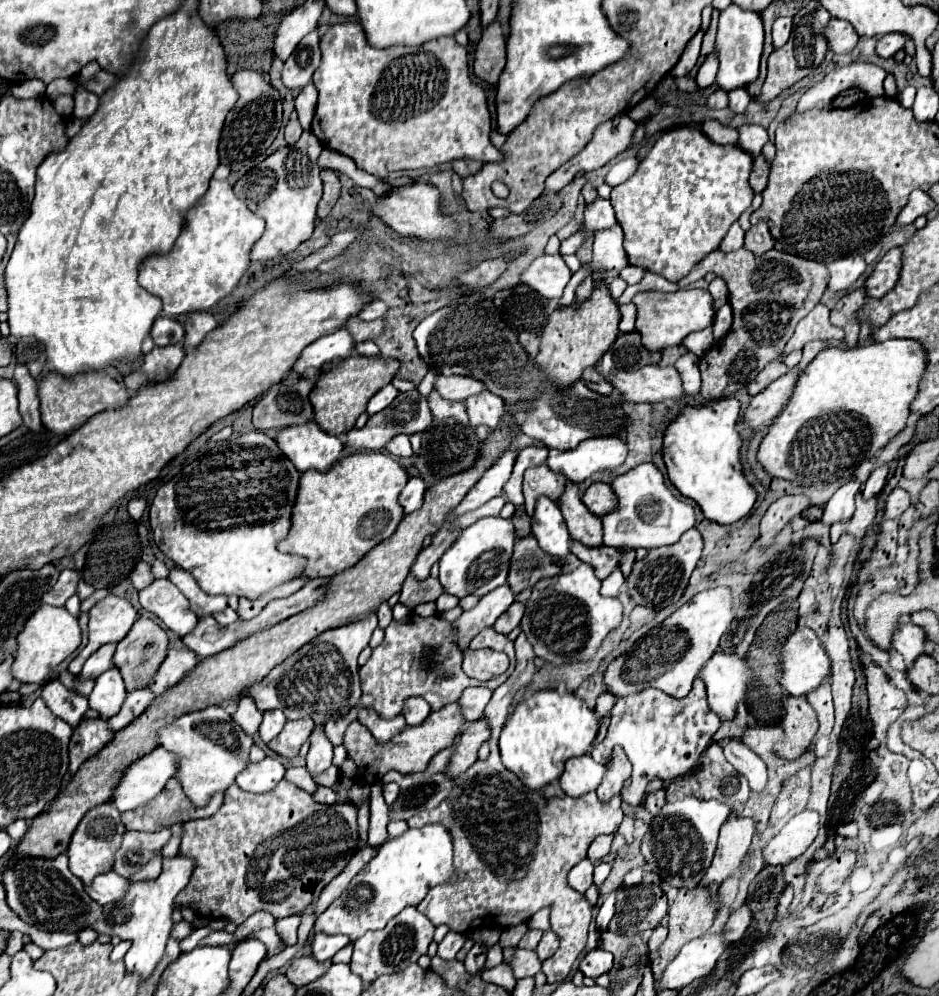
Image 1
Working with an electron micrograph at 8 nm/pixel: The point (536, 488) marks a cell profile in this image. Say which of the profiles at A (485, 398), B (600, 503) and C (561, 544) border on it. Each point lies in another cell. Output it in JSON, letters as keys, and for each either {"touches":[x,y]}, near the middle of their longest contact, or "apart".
{"A":"apart","B":"apart","C":{"touches":[536,503]}}

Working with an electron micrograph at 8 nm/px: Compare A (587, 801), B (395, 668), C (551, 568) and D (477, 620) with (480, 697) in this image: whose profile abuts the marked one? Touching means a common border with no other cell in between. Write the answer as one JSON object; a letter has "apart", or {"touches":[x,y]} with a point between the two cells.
{"A":{"touches":[488,702]},"B":{"touches":[466,688]},"C":"apart","D":"apart"}

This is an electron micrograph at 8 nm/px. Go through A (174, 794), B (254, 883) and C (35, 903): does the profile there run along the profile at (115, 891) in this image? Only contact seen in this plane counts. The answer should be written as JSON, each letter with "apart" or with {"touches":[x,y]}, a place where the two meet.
{"A":"apart","B":"apart","C":{"touches":[101,903]}}

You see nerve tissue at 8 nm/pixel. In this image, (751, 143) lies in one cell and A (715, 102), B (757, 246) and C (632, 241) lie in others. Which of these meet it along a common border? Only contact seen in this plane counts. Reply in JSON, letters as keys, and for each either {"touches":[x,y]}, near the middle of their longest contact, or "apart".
{"A":"apart","B":"apart","C":{"touches":[745,151]}}

